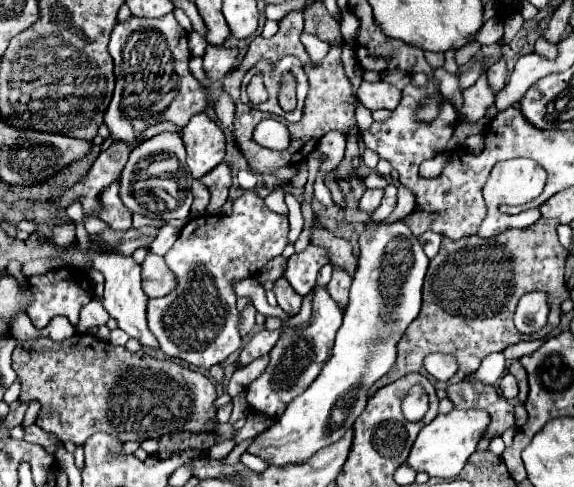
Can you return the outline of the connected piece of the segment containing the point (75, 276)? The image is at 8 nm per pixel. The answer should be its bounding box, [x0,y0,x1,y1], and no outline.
[28,268,92,328]

